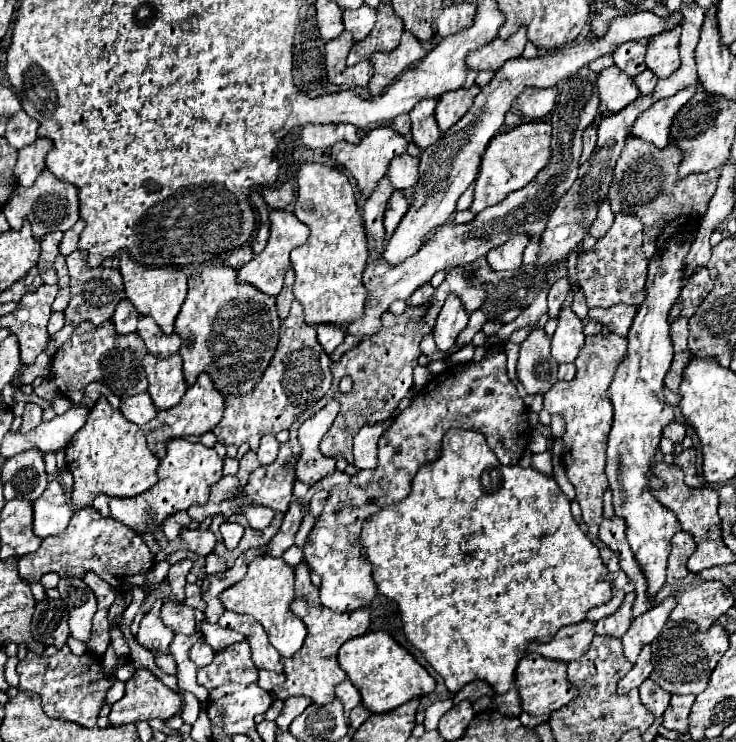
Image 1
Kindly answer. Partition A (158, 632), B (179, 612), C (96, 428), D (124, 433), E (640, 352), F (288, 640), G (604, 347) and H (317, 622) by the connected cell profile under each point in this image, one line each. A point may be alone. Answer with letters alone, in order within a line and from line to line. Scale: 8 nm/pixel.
A
B
C D
E
F
G
H

